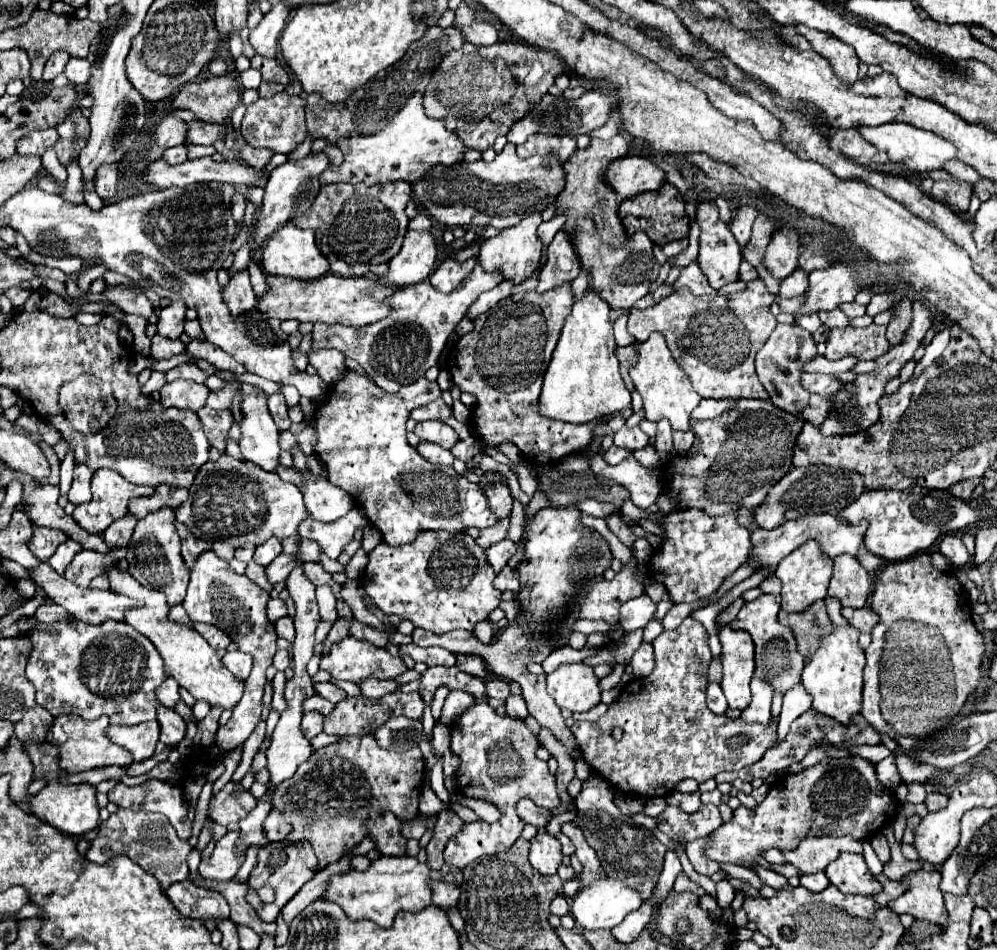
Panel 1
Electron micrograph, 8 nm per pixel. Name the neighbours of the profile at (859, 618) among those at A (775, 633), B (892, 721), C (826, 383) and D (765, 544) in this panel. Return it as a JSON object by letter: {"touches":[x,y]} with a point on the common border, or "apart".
{"A":"apart","B":{"touches":[874,626]},"C":"apart","D":"apart"}

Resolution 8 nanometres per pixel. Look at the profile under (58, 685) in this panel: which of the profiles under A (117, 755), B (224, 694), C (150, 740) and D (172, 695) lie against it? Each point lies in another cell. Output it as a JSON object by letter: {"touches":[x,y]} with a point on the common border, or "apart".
{"A":{"touches":[83,717]},"B":{"touches":[159,654]},"C":{"touches":[132,724]},"D":{"touches":[155,691]}}

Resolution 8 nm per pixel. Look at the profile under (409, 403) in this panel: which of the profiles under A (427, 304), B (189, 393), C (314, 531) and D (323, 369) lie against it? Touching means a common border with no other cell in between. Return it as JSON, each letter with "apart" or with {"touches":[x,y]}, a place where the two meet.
{"A":{"touches":[398,390]},"B":"apart","C":{"touches":[364,512]},"D":{"touches":[340,380]}}

